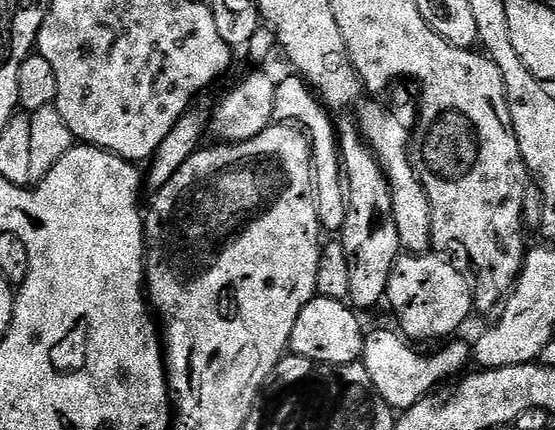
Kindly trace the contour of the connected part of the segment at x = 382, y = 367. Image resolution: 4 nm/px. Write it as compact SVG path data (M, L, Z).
M395 329L392 330L380 330L377 334L369 333L365 337L362 367L368 373L367 381L372 389L378 392L378 396L382 396L382 400L386 400L393 411L403 412L429 397L439 382L444 382L451 374L459 372L460 362L467 358L469 361L469 343L467 346L464 342L452 340L445 345L449 345L445 350L440 350L437 354L419 354L416 351L419 349L409 339L401 336Z

